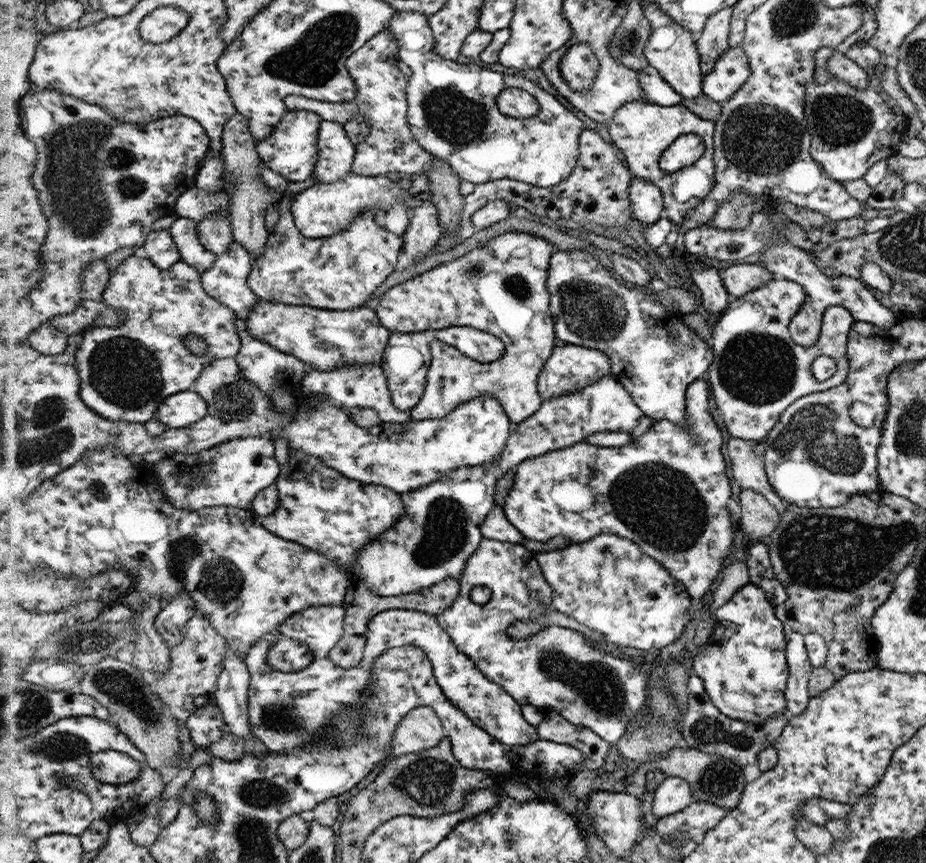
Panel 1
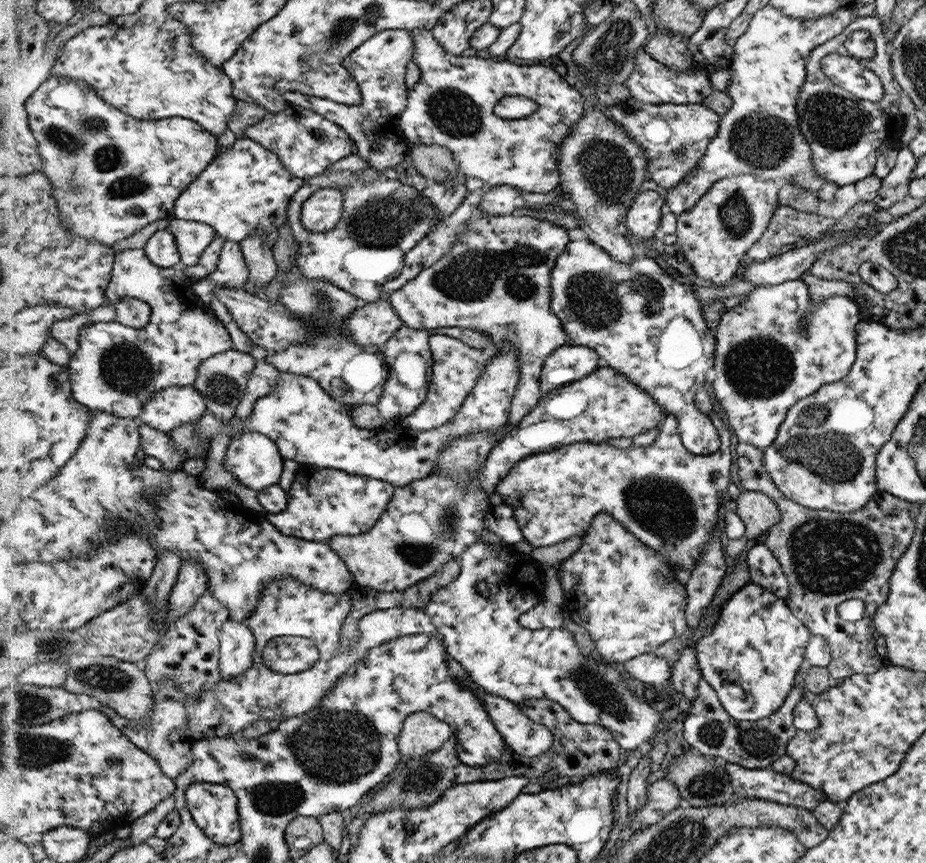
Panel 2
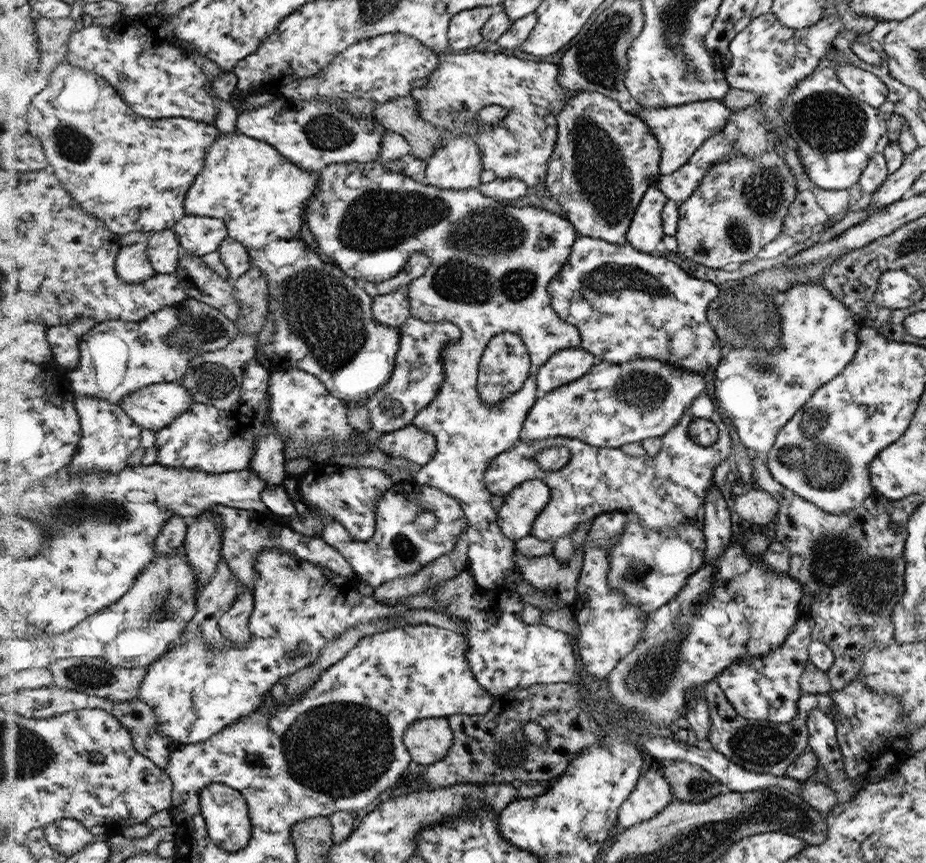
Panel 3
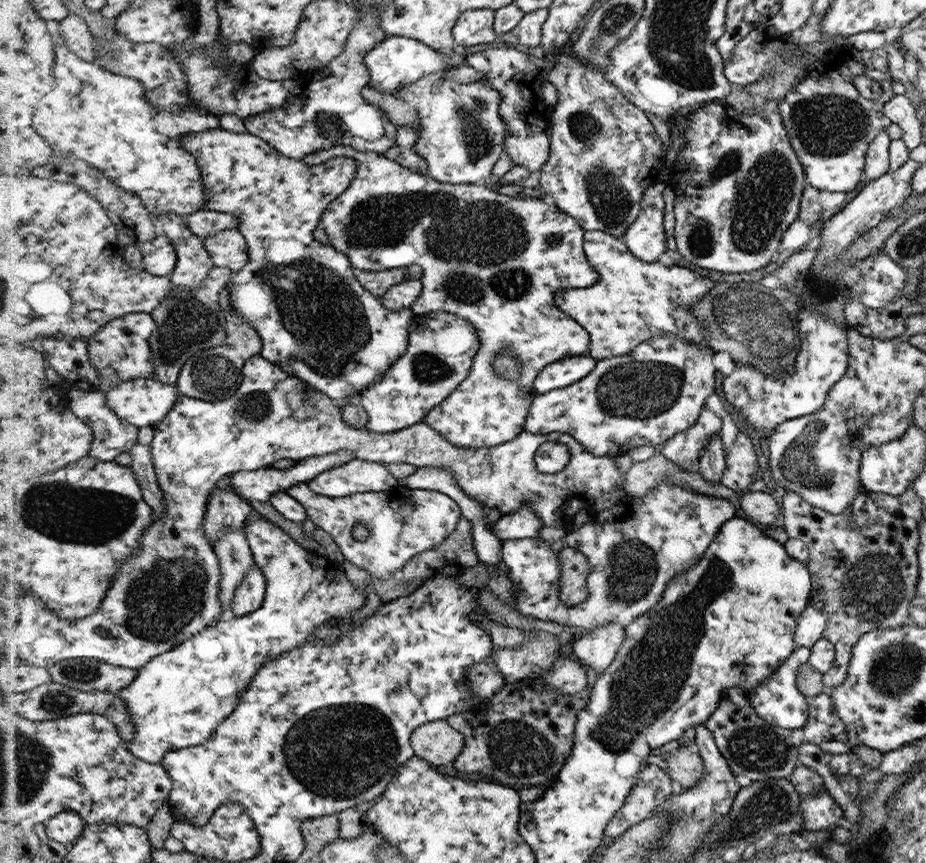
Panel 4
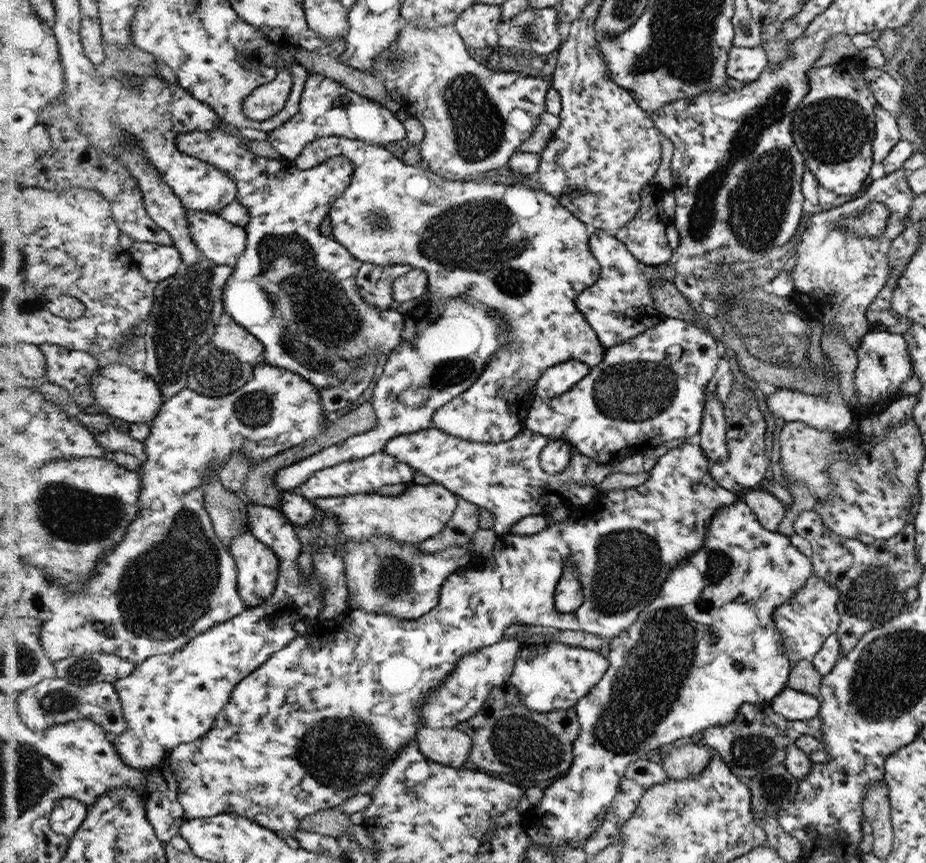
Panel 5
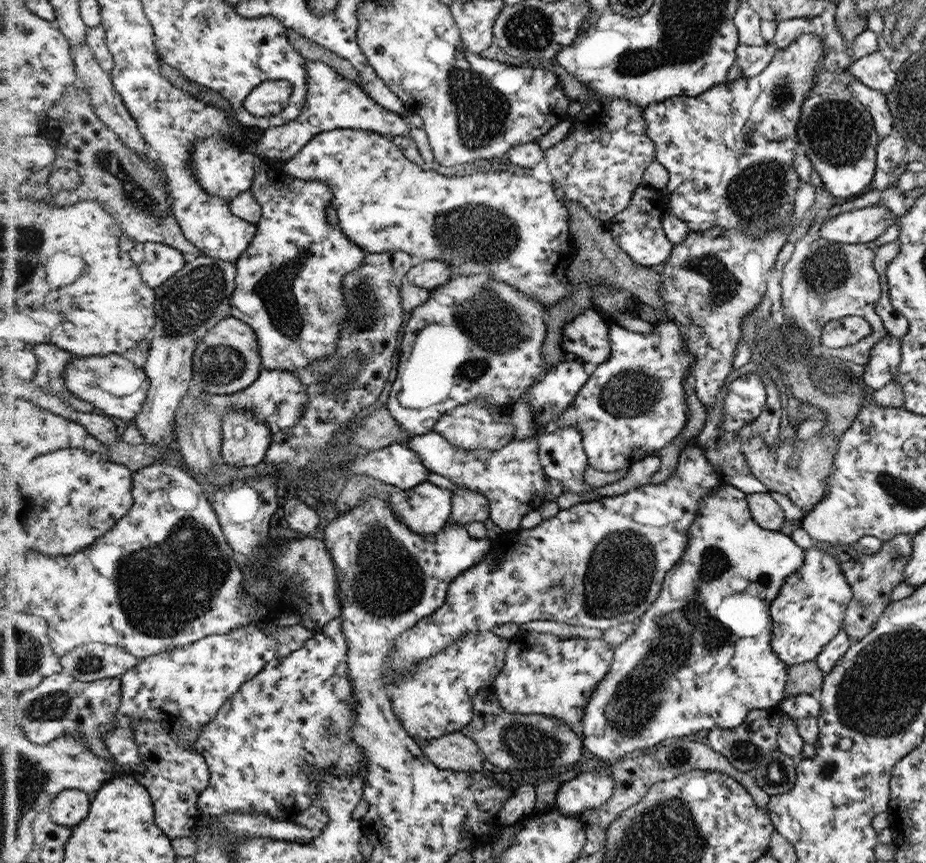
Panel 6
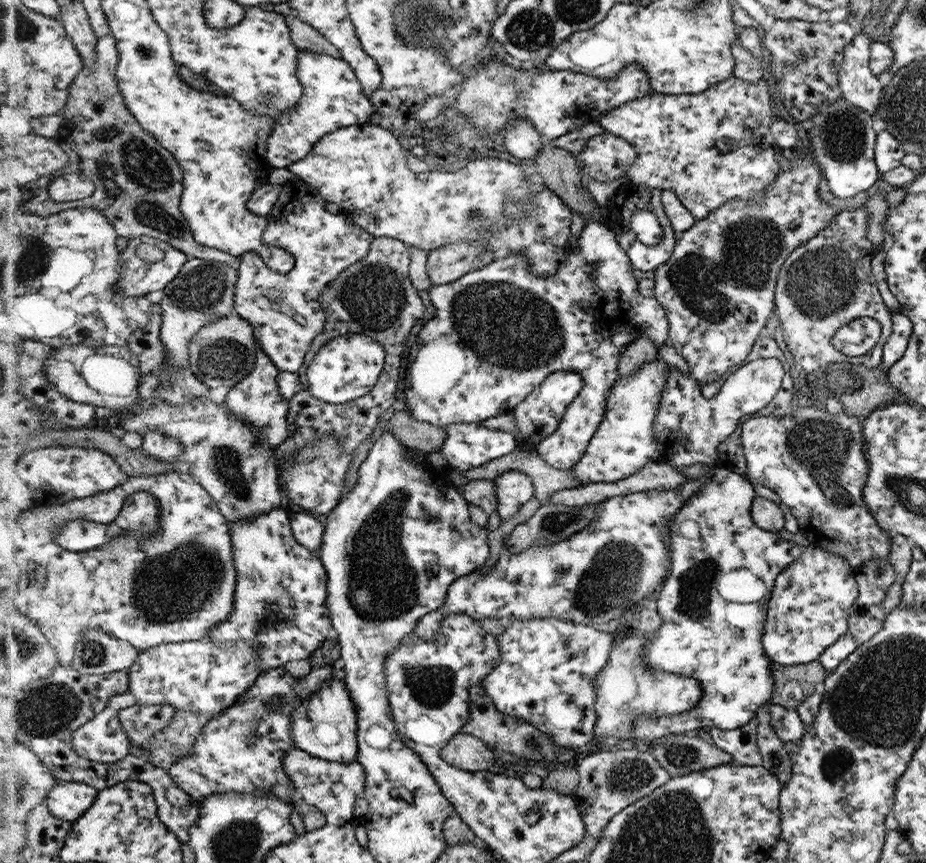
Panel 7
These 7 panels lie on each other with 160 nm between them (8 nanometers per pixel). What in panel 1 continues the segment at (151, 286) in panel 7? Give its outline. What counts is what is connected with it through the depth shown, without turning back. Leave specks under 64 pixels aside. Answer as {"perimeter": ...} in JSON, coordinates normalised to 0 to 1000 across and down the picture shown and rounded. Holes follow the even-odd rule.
{"perimeter":[[[172,265],[160,275],[157,283],[159,297],[175,313],[184,313],[198,301],[198,297],[184,265]]]}

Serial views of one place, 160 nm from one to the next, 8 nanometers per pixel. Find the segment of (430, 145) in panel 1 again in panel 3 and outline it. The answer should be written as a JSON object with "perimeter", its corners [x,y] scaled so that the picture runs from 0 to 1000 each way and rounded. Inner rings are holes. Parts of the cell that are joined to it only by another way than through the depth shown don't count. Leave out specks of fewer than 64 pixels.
{"perimeter":[[[503,58],[499,63],[482,61],[482,59],[470,61],[474,65],[474,78],[459,90],[458,101],[447,101],[444,107],[444,111],[450,116],[452,136],[473,149],[500,153],[512,160],[515,168],[519,170],[519,178],[523,178],[519,188],[523,188],[524,197],[530,197],[537,206],[559,206],[567,211],[573,221],[579,213],[589,211],[593,187],[596,185],[596,178],[600,175],[602,134],[616,117],[618,109],[622,109],[618,104],[607,102],[600,94],[604,89],[603,75],[570,71],[531,59]],[[529,121],[546,124],[546,127],[550,127],[549,134],[536,145],[525,145],[515,149],[510,145],[513,132]]]}

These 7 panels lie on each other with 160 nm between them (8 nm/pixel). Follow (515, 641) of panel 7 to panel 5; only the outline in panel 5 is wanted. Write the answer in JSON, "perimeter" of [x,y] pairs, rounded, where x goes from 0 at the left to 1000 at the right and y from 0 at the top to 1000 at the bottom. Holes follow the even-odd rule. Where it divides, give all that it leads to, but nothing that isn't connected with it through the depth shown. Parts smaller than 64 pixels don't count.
{"perimeter":[[[608,745],[577,746],[563,749],[558,758],[554,780],[549,791],[559,798],[566,818],[582,826],[614,822],[629,808],[639,802],[639,797],[658,774],[657,760],[648,754],[611,747]]]}

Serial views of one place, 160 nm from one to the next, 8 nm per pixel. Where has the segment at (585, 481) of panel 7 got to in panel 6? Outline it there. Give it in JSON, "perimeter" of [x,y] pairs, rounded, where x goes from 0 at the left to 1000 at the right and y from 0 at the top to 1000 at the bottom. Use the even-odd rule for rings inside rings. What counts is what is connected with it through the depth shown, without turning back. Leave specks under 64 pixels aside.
{"perimeter":[[[710,373],[706,377],[706,385],[704,387],[693,387],[693,385],[680,385],[675,382],[666,375],[660,375],[658,378],[658,393],[662,406],[661,413],[658,418],[652,419],[650,423],[646,423],[637,426],[636,440],[632,443],[631,450],[622,459],[622,463],[611,473],[610,477],[606,480],[605,484],[596,492],[587,494],[587,498],[582,502],[599,502],[606,501],[609,495],[624,495],[629,498],[629,505],[631,505],[632,525],[635,527],[635,541],[652,547],[665,547],[671,546],[673,542],[680,542],[686,535],[692,534],[694,531],[701,530],[706,524],[717,520],[717,514],[721,514],[728,505],[732,505],[743,487],[743,466],[741,466],[741,457],[739,457],[739,450],[737,450],[737,438],[743,436],[745,438],[748,423],[749,411],[746,411],[743,406],[743,401],[740,399],[740,394],[737,392],[735,380],[730,373]]]}

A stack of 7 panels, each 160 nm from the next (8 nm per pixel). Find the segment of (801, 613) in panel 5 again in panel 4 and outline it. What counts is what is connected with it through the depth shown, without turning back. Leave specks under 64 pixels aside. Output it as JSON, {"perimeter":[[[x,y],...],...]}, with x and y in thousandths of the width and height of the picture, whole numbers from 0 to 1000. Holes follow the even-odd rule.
{"perimeter":[[[873,700],[861,718],[861,729],[856,737],[860,750],[876,751],[890,737],[892,724],[895,723],[894,713],[887,703]]]}

